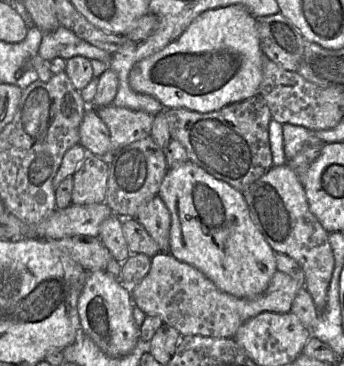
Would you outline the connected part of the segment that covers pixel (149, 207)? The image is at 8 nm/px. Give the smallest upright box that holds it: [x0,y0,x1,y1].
[136,196,171,252]

